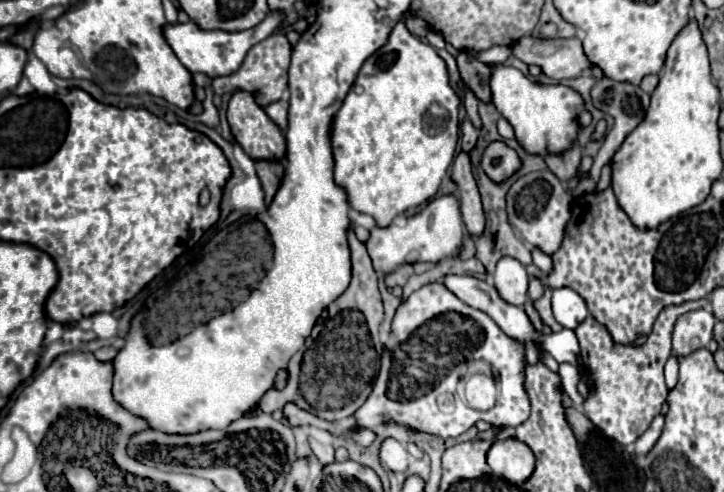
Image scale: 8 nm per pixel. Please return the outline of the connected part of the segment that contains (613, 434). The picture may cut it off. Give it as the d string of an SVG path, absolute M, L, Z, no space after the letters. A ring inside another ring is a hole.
M698 299L686 301L682 305L664 307L658 319L654 321L648 341L646 335L639 336L632 344L635 347L616 345L608 329L604 329L604 325L600 325L590 315L576 327L576 337L582 349L580 365L586 369L590 381L590 395L582 405L582 411L606 437L614 439L620 445L630 445L636 441L636 437L640 437L648 429L652 419L660 413L662 403L666 401L668 395L668 389L664 385L664 363L672 355L674 323L680 315L694 309L702 309L706 305L708 305L706 299Z

